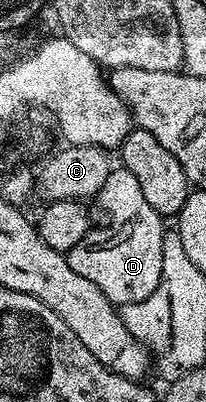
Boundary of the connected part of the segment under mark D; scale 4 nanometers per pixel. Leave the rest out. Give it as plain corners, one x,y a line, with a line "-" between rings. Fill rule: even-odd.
122,165
116,166
109,173
109,177
105,177
105,185
101,185
97,196
98,203
100,209
107,214
107,224
104,227
92,226
91,230
85,233
85,237
81,237
81,241
77,241
77,245
73,245
73,249
66,252
69,269
73,269
73,273
79,274
80,277
93,281
93,285
97,285
97,289
105,293
110,303
122,305
145,301
145,297
149,297
149,293
157,289
157,281
161,281
163,236
165,234
164,216
159,215
157,209
149,205
149,201
145,201
137,177
133,177
133,173
126,171

